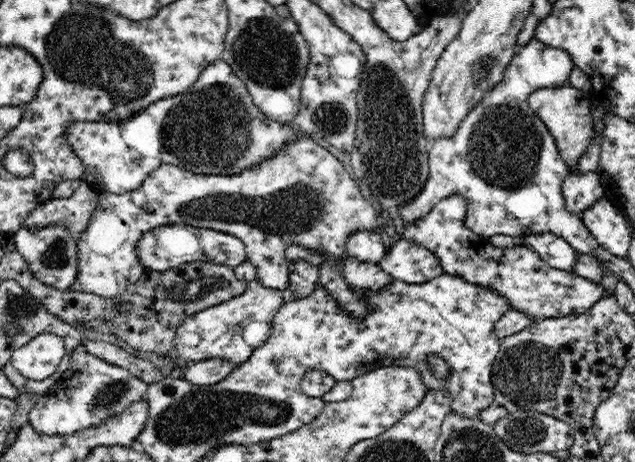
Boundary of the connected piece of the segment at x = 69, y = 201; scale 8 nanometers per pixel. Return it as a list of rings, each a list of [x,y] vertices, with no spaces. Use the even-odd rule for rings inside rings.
[[[81,178],[79,182],[80,185],[70,197],[53,197],[38,205],[28,215],[24,226],[43,228],[58,224],[75,236],[81,234],[88,227],[88,221],[97,207],[98,193]]]

